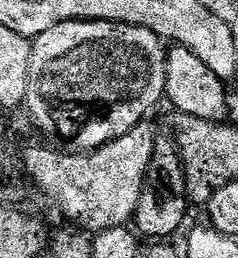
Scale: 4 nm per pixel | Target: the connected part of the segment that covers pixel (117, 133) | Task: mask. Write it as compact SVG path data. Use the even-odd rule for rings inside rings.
M95 19L64 21L60 25L52 25L48 33L33 36L30 48L32 57L28 65L25 110L30 110L30 115L40 130L54 135L61 129L61 119L69 113L70 107L74 111L86 107L86 120L74 135L75 152L95 151L97 147L127 135L132 128L147 118L146 114L158 102L163 102L166 94L167 48L156 33L143 27Z

